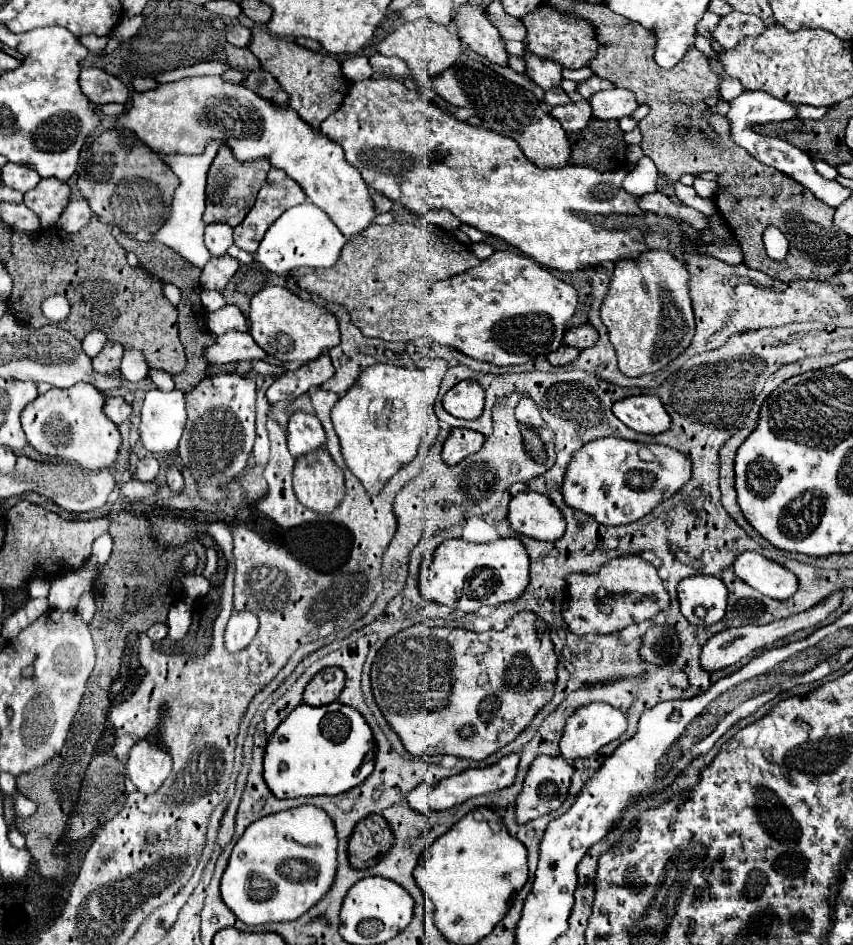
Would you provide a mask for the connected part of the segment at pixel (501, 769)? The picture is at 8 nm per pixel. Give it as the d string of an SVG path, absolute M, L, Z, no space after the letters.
M511 753L511 755L505 755L499 763L495 765L489 765L489 767L483 767L483 769L465 769L463 773L457 773L453 777L447 777L443 779L433 791L429 791L427 795L421 795L421 785L417 789L413 789L409 795L407 795L407 801L409 805L415 809L415 811L423 811L425 815L431 813L429 809L433 811L443 811L443 809L451 809L455 805L461 805L465 803L467 799L471 797L477 797L477 795L485 795L485 793L495 793L495 791L501 791L505 787L511 787L515 783L515 777L517 777L517 765L519 765L519 753Z

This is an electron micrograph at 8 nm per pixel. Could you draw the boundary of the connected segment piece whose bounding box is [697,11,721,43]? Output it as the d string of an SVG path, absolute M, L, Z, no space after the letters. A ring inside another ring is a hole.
M707 11L707 13L703 15L703 19L697 23L697 33L699 33L699 35L703 35L703 37L707 37L707 39L713 43L713 41L715 41L713 31L717 29L719 21L721 21L721 17L719 17L719 15L715 15L715 13Z

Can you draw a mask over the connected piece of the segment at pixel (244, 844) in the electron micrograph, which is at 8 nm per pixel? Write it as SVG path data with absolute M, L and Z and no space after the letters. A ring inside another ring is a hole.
M315 805L279 811L251 823L233 847L229 865L221 879L221 897L239 921L247 925L265 925L277 921L295 921L317 905L337 875L337 829L333 819ZM293 833L311 833L317 845L295 841Z

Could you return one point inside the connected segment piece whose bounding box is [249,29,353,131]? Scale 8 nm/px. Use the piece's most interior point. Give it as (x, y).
(316, 85)

